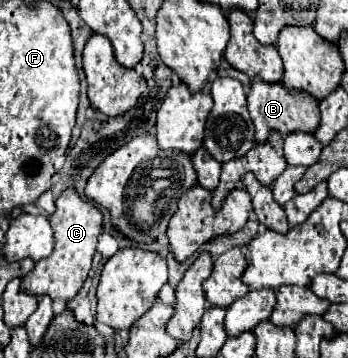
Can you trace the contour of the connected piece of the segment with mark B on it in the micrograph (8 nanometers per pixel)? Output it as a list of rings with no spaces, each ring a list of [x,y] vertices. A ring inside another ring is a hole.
[[[258,78],[252,80],[250,92],[248,92],[248,112],[254,120],[256,128],[256,142],[266,142],[270,130],[278,130],[280,134],[288,134],[294,130],[314,132],[320,122],[318,102],[308,96],[308,92],[302,90],[284,90],[282,82],[260,82]]]

